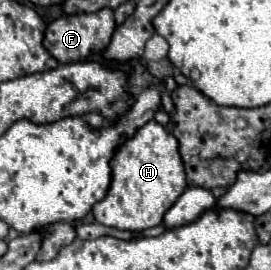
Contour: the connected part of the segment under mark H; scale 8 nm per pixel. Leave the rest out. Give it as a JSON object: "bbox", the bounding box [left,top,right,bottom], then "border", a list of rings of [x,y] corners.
{"bbox":[92,121,186,231],"border":[[[148,121],[136,131],[136,137],[128,137],[126,143],[118,147],[112,159],[114,187],[108,189],[104,201],[98,201],[92,207],[96,221],[126,231],[142,231],[160,225],[164,213],[186,189],[186,173],[178,153],[176,137],[160,123]]]}

